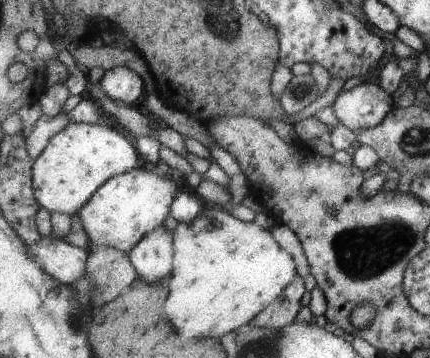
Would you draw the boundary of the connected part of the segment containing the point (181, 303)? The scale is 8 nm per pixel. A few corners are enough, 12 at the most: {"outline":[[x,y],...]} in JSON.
{"outline":[[223,208],[173,231],[166,314],[186,338],[252,322],[300,273]]}

